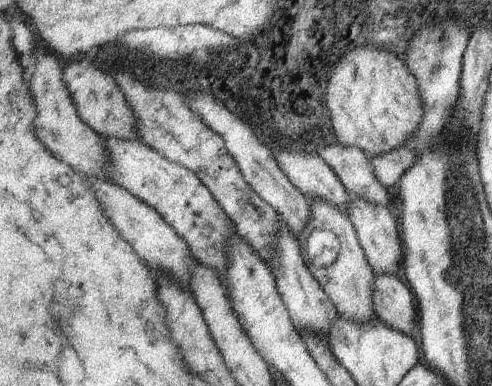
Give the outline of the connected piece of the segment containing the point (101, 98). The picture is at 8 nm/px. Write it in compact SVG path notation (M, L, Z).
M83 57L83 59L65 63L64 68L65 83L75 100L81 119L102 137L120 140L141 139L139 121L120 85L107 73L97 69L91 60L89 57Z

